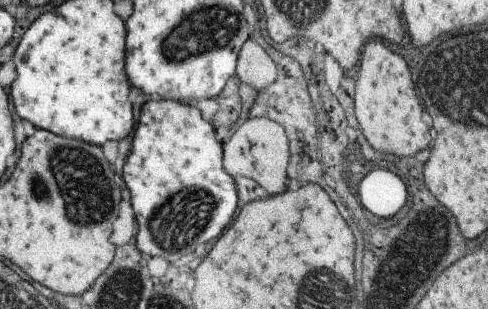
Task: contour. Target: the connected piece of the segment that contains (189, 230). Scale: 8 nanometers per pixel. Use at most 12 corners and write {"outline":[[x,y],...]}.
{"outline":[[143,104],[123,168],[149,258],[172,264],[238,208],[215,126]]}

